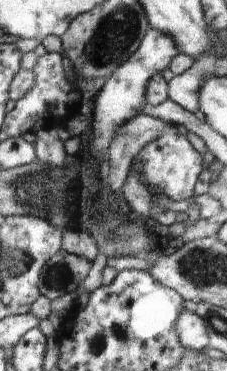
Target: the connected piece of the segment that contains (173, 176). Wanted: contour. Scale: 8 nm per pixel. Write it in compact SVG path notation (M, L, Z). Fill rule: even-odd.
M169 124L165 133L144 147L137 155L141 159L143 175L149 181L149 185L161 189L167 197L173 201L183 201L193 195L193 187L199 179L199 173L203 171L203 159L195 151L195 147L189 143L189 139L177 131L175 124Z

